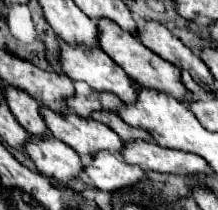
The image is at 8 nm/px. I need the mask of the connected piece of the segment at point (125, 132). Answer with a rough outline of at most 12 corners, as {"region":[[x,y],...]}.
{"region":[[94,112],[96,122],[112,128],[124,142],[152,140],[112,112]]}

